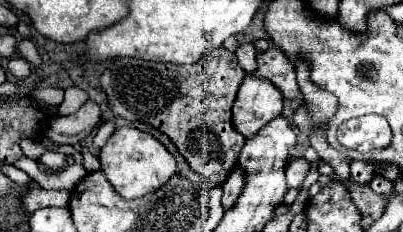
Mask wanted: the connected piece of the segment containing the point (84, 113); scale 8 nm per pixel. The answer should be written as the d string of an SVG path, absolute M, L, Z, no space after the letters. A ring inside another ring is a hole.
M87 100L75 114L53 118L47 130L47 136L57 144L73 146L81 142L89 132L93 132L93 128L97 128L99 122L101 122L99 104L93 100Z

